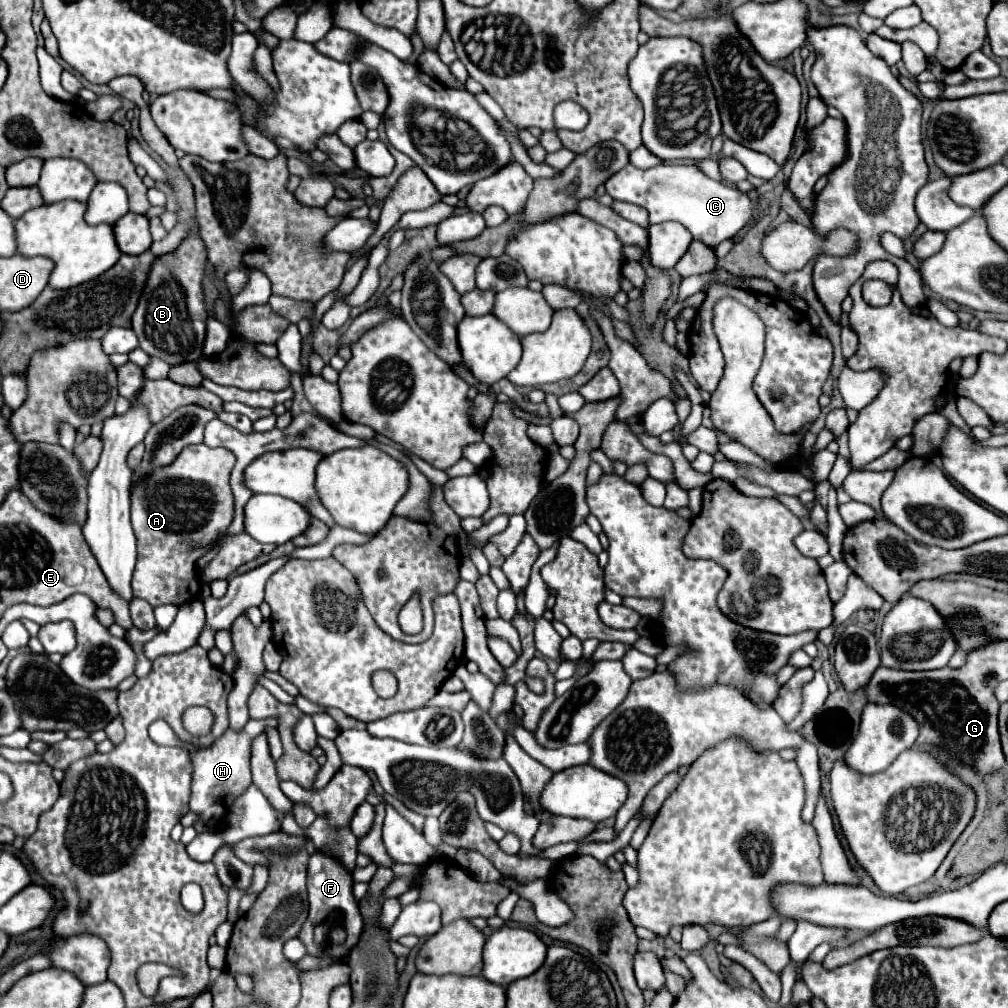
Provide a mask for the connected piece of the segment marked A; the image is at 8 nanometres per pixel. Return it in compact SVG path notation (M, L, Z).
M206 444L186 446L172 466L156 470L144 482L132 488L132 526L138 538L138 562L132 578L134 596L154 608L160 604L182 606L200 596L200 578L196 562L222 538L234 518L234 494L230 490L230 472L236 456L226 448L208 448Z

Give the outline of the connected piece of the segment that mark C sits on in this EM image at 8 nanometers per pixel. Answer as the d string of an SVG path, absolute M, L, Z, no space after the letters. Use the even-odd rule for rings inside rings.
M632 164L624 166L624 170L616 172L608 182L604 184L606 192L614 200L638 204L648 210L650 224L676 220L684 224L694 238L700 238L700 242L708 246L716 246L726 238L732 238L738 234L746 224L760 222L764 216L768 216L770 202L764 198L750 200L748 194L708 178L696 164L658 164L648 170L640 170Z

